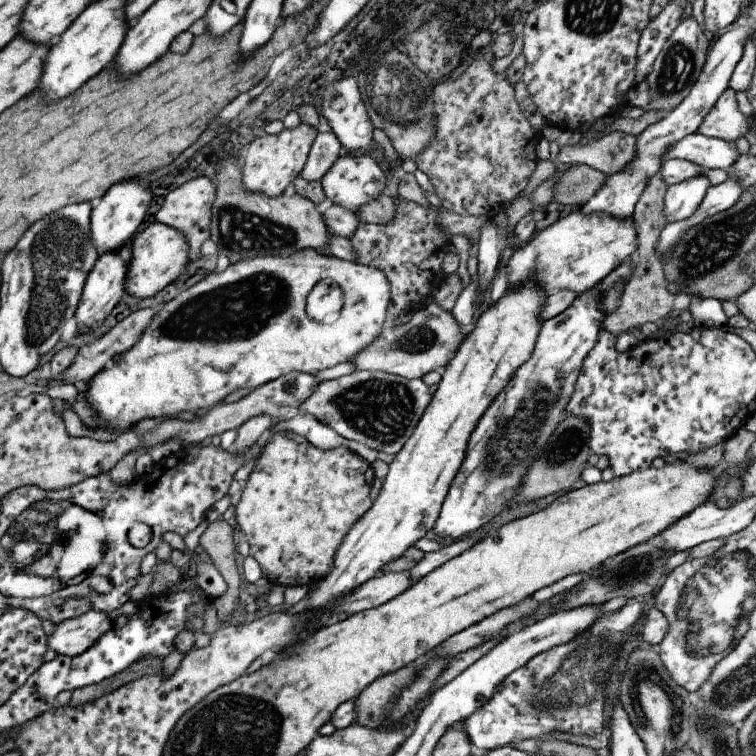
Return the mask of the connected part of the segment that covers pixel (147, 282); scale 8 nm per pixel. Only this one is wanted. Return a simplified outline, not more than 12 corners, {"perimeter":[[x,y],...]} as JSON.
{"perimeter":[[151,222],[130,242],[124,292],[151,298],[188,263],[185,235]]}

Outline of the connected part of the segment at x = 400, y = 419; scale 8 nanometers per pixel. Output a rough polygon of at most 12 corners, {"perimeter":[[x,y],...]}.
{"perimeter":[[352,371],[298,406],[396,455],[431,395],[421,379]]}

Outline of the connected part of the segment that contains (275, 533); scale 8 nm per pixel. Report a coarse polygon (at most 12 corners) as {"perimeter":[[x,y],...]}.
{"perimeter":[[271,434],[234,507],[272,585],[310,587],[370,463]]}

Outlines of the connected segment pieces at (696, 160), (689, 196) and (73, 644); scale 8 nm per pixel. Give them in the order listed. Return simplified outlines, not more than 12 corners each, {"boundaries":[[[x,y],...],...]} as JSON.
{"boundaries":[[[699,133],[684,136],[663,154],[701,168],[724,171],[739,156],[734,143]],[[702,173],[667,187],[667,223],[701,204],[709,181]],[[107,613],[85,614],[54,625],[46,648],[80,655],[112,624]]]}

